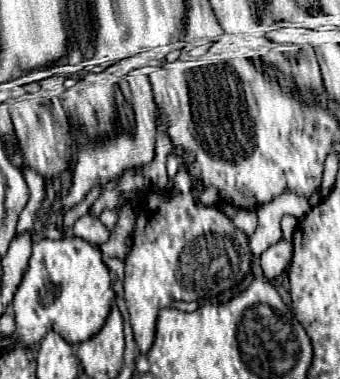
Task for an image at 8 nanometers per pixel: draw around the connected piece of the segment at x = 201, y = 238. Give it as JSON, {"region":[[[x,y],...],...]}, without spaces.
{"region":[[[165,190],[149,192],[135,220],[133,244],[124,268],[124,299],[139,350],[147,352],[153,344],[155,320],[161,308],[175,300],[205,304],[219,298],[247,278],[251,258],[247,234],[217,206],[199,204],[193,190],[175,196]]]}

